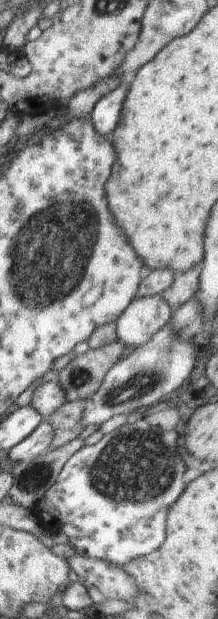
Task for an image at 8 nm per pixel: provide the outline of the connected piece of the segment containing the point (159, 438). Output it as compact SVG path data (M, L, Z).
M140 420L141 426L131 428L131 426L122 426L112 433L104 435L95 445L84 445L80 450L77 450L71 458L67 460L65 466L57 478L57 482L47 490L47 494L42 500L39 500L39 512L41 512L40 524L49 531L63 532L69 538L69 545L81 556L89 556L90 558L99 558L99 560L107 560L117 565L125 565L145 554L152 554L153 550L157 550L163 540L165 540L165 516L167 516L167 508L179 498L179 494L185 490L185 482L183 482L183 472L186 470L183 458L175 448L175 431L163 431L160 427L153 426L149 428L149 424L145 420Z

